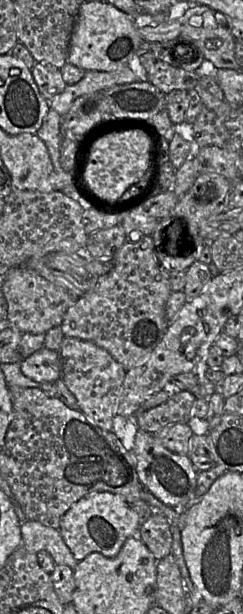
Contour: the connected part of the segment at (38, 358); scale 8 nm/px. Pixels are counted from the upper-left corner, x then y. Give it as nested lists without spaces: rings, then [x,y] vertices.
[[[42,347],[20,362],[22,373],[39,384],[61,378],[62,361],[58,351]]]

